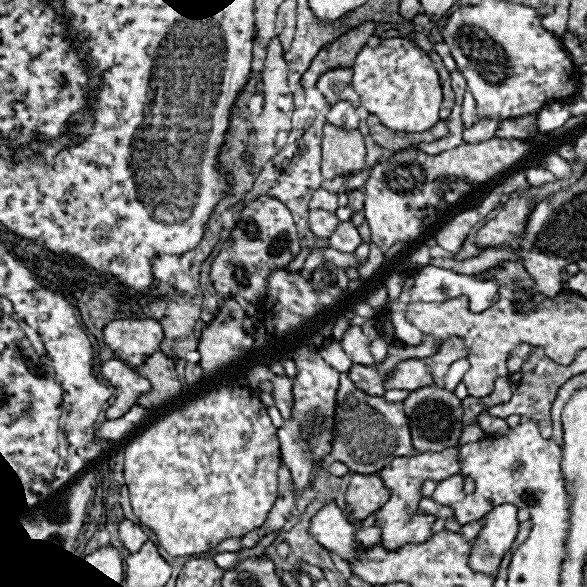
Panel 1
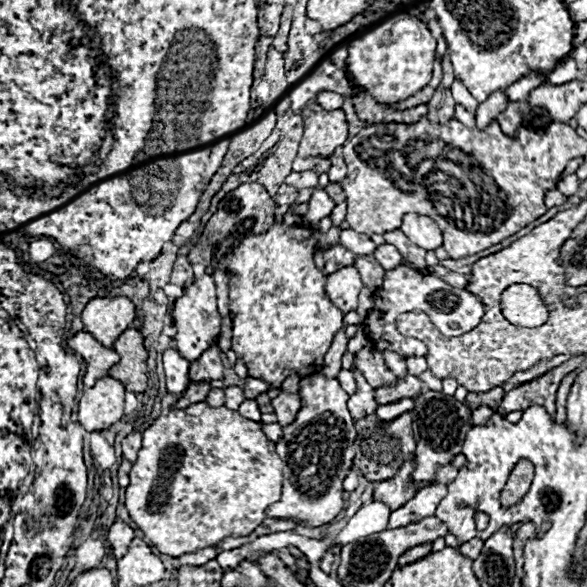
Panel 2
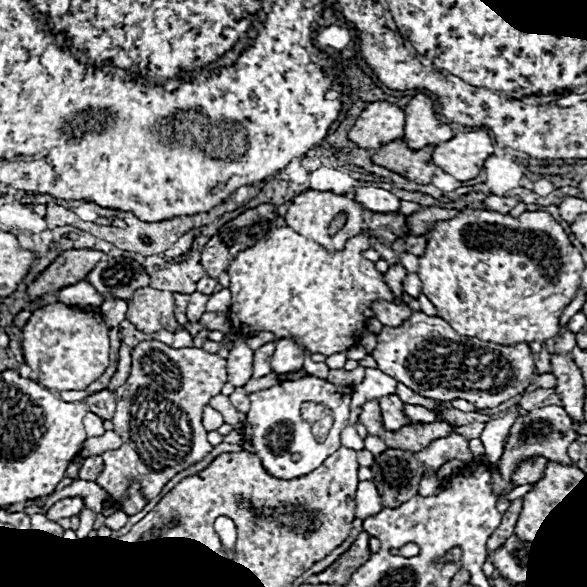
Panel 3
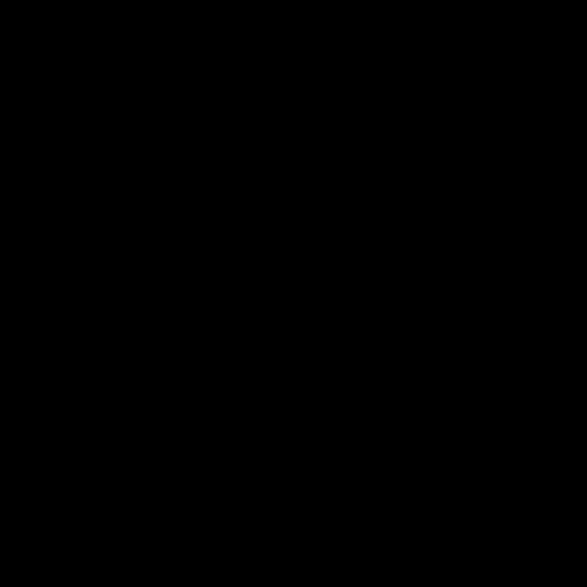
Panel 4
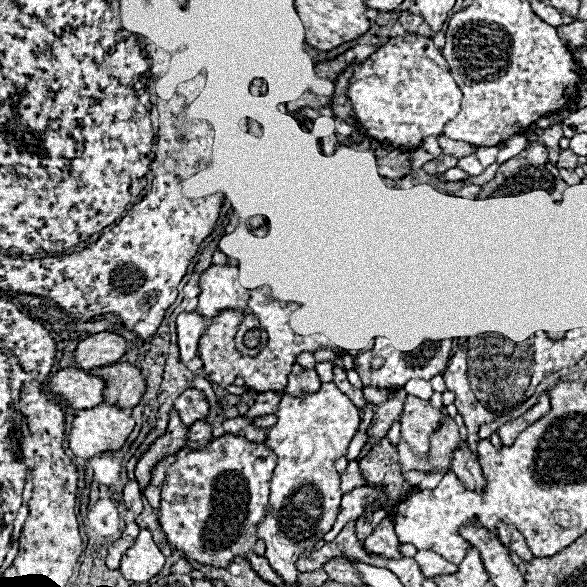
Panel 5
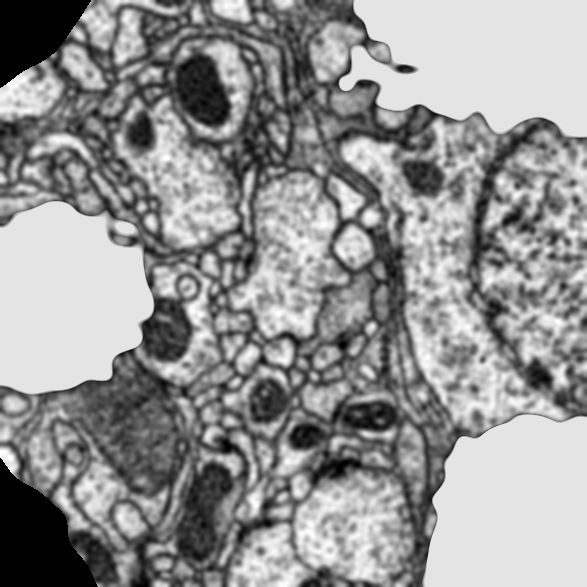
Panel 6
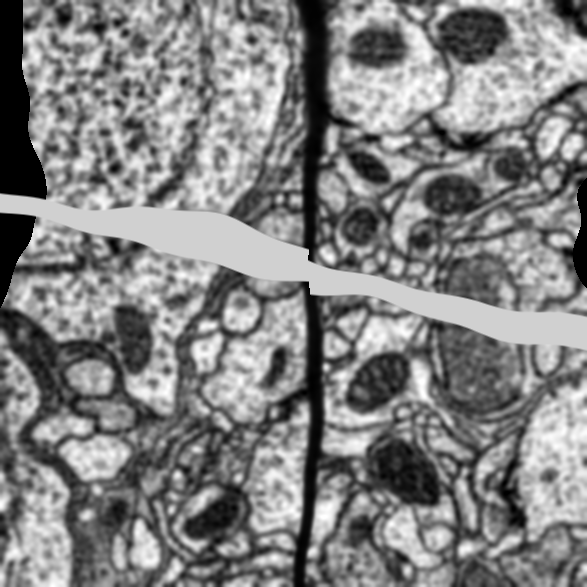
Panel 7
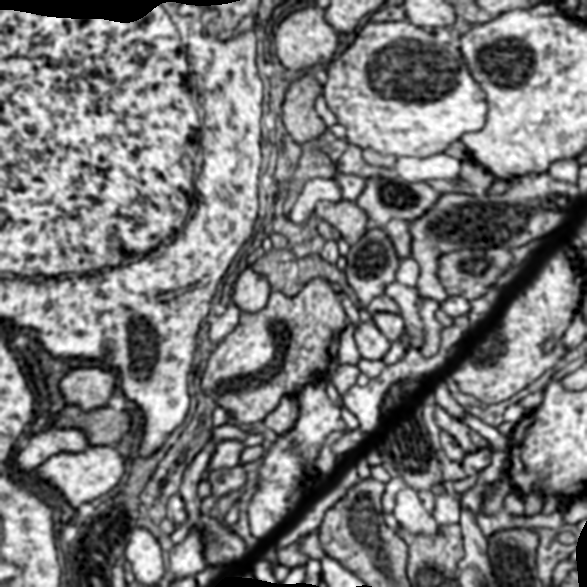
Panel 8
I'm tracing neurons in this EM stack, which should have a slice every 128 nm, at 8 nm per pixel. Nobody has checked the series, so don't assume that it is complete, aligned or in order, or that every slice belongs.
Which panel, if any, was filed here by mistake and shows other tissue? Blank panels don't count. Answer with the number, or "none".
none

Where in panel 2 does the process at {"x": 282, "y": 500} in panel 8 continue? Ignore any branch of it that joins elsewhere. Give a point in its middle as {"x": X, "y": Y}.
{"x": 319, "y": 447}

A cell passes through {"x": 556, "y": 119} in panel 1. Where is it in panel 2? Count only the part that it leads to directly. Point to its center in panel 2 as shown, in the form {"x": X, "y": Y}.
{"x": 517, "y": 93}

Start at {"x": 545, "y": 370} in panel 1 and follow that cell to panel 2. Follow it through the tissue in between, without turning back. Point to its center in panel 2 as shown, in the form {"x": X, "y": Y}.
{"x": 544, "y": 392}

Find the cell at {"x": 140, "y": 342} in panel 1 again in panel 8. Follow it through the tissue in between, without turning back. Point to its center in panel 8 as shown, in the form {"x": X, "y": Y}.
{"x": 91, "y": 388}

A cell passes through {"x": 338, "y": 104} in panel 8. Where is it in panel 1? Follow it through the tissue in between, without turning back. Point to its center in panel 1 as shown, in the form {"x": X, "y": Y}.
{"x": 397, "y": 82}

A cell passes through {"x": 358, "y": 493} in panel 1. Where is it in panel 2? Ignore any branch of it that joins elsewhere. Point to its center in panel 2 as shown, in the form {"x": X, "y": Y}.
{"x": 396, "y": 492}

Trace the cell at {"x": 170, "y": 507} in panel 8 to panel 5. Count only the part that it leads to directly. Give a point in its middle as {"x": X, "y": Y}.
{"x": 201, "y": 433}

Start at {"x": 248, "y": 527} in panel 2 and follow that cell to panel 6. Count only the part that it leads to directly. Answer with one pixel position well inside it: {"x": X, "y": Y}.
{"x": 209, "y": 80}

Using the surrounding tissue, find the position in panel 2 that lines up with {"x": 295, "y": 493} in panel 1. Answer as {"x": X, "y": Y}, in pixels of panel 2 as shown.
{"x": 301, "y": 500}

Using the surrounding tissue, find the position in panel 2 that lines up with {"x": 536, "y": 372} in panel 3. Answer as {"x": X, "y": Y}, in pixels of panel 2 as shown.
{"x": 293, "y": 540}

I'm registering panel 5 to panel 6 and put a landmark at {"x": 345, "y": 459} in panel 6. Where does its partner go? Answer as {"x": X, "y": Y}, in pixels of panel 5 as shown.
{"x": 366, "y": 147}

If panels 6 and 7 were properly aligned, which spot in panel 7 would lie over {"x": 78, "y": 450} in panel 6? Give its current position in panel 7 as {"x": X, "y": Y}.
{"x": 547, "y": 304}

